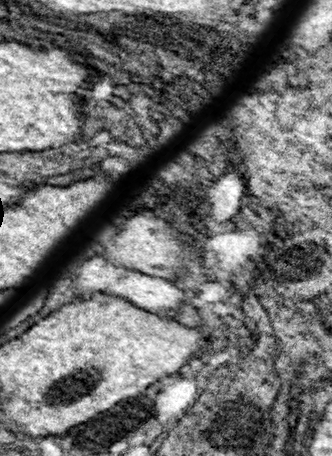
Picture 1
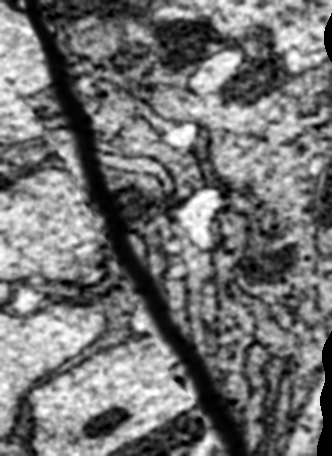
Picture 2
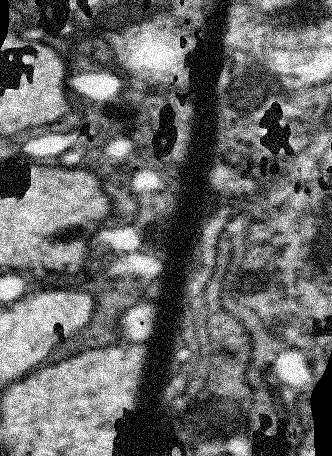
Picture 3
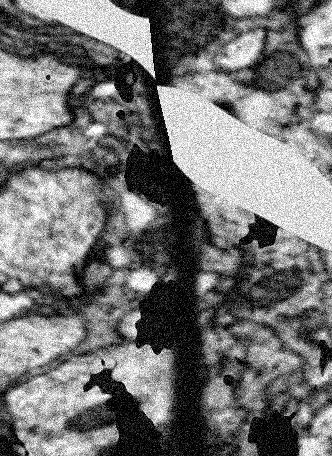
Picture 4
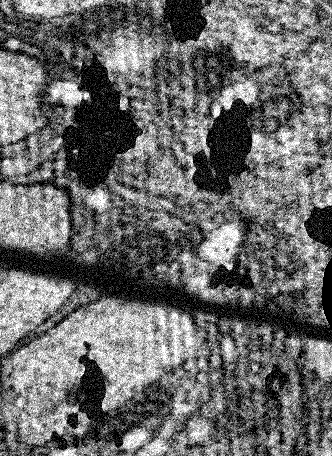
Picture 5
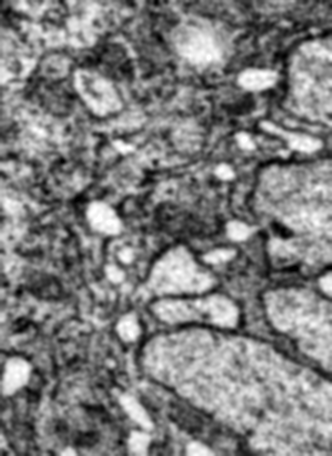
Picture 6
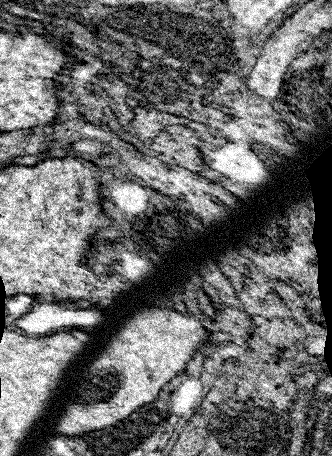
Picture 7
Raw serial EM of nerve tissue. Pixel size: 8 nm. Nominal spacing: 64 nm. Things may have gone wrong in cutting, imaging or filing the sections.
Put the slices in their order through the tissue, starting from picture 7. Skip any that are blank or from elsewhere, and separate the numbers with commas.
7, 1, 4, 2, 5, 6, 3

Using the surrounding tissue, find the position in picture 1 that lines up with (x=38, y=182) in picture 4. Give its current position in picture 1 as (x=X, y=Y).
(x=49, y=198)

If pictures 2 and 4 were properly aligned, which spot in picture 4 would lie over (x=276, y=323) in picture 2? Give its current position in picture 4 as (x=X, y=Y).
(x=273, y=345)

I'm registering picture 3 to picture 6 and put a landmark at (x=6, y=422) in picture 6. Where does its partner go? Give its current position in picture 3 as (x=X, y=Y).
(x=307, y=418)

